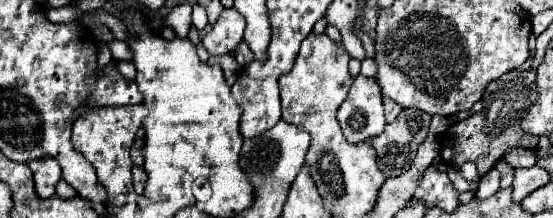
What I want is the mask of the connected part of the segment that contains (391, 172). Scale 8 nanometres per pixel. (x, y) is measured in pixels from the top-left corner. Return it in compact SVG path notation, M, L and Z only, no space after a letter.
M403 109L379 137L369 139L369 145L377 151L377 165L385 177L403 175L411 167L419 145L429 133L429 121L429 113Z

